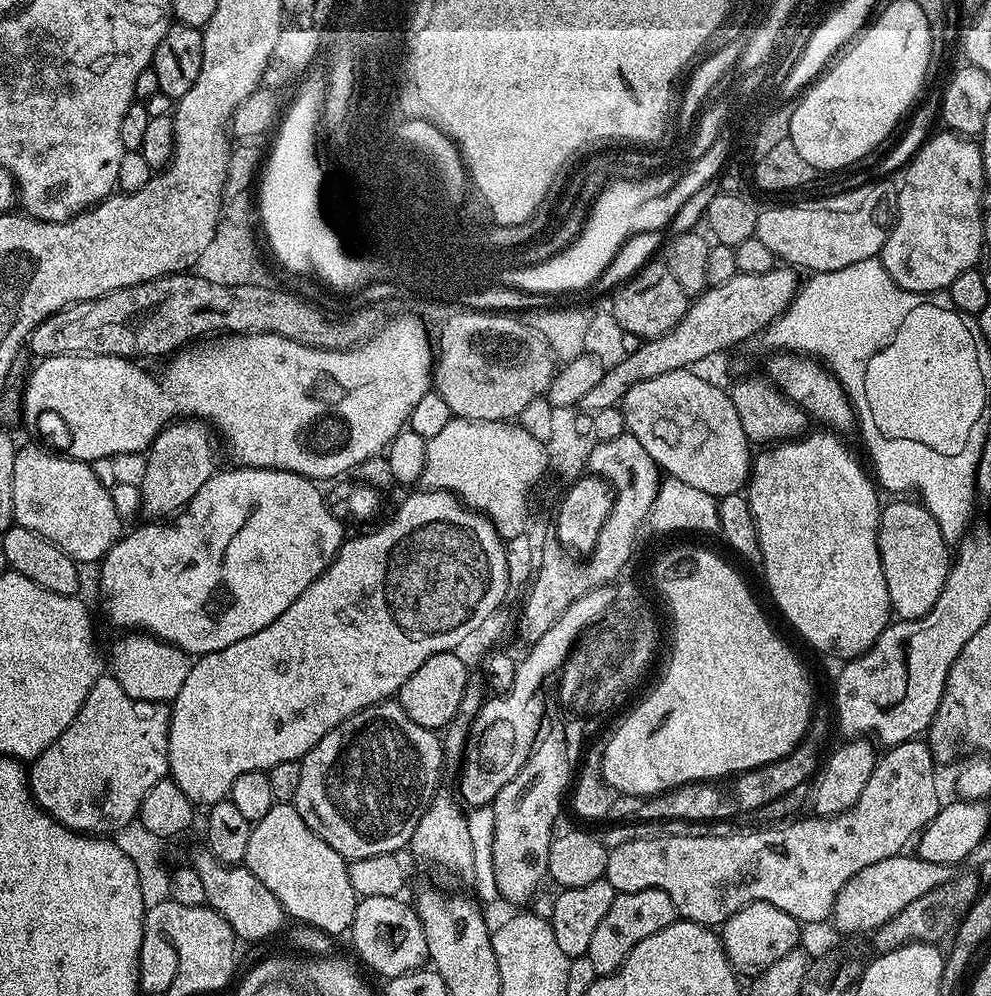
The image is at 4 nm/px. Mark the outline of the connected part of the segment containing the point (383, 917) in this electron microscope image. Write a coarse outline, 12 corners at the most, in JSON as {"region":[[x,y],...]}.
{"region":[[361,897],[350,937],[389,980],[428,961],[415,907]]}

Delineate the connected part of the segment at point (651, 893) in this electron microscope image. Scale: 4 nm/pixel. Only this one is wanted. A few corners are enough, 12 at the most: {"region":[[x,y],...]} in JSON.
{"region":[[657,888],[617,892],[586,963],[609,976],[678,919]]}

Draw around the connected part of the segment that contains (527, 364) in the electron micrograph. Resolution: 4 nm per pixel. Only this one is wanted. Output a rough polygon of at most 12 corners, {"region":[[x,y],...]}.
{"region":[[512,314],[438,329],[434,390],[453,417],[515,421],[558,371]]}

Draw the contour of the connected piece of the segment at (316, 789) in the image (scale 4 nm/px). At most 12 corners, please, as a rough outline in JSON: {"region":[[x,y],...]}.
{"region":[[395,699],[327,732],[294,803],[347,861],[396,854],[441,737]]}

